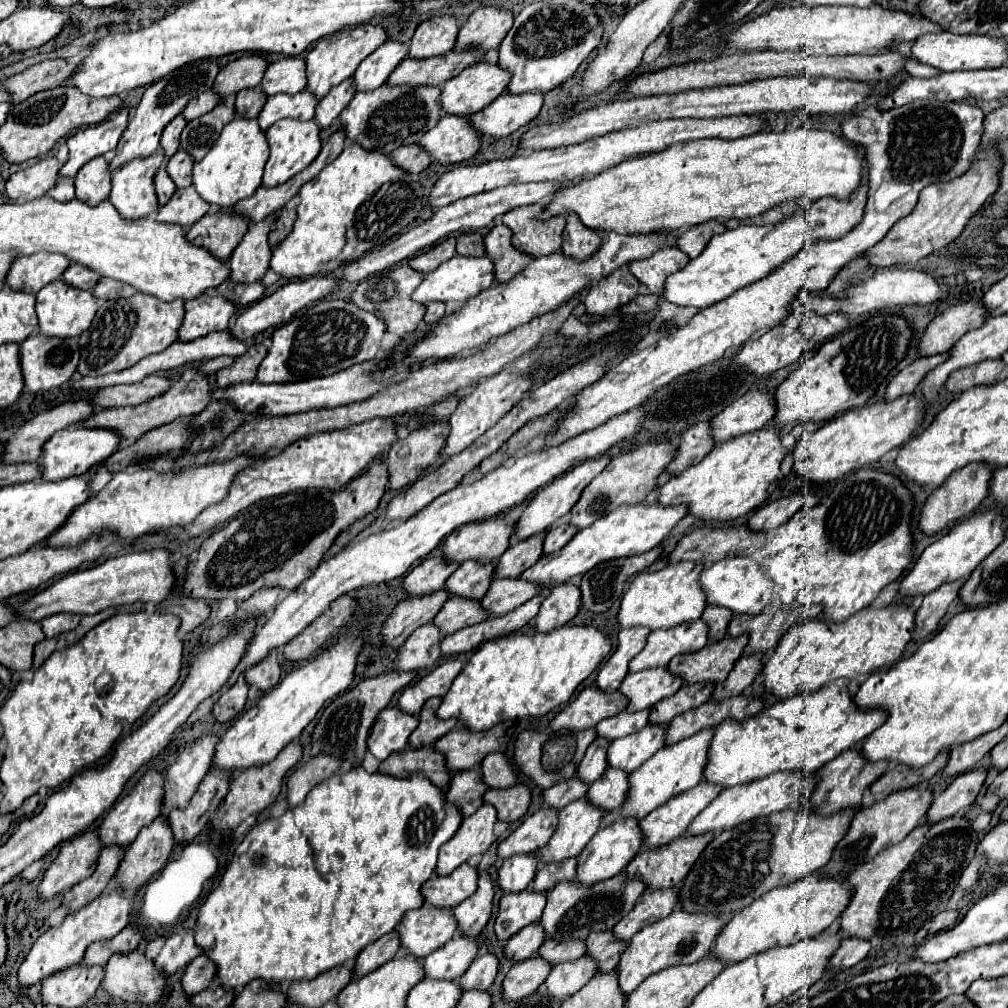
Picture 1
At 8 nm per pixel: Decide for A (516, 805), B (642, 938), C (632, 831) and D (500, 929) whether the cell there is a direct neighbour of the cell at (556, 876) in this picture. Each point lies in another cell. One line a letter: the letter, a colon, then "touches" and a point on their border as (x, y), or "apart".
A: apart
B: apart
C: touches (575, 869)
D: touches (536, 891)

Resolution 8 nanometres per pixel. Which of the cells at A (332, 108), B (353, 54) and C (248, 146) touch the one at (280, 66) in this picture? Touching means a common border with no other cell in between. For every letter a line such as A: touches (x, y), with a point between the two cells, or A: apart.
A: apart
B: touches (304, 72)
C: apart

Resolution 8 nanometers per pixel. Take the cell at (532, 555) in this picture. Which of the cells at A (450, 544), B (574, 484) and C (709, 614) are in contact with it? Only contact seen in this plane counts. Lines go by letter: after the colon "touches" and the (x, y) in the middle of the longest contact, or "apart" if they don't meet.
A: touches (503, 553)
B: touches (528, 538)
C: apart

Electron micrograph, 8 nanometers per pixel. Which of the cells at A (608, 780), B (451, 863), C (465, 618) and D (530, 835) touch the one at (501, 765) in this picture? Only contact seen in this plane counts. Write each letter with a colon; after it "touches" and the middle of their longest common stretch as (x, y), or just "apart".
A: apart
B: apart
C: apart
D: apart

